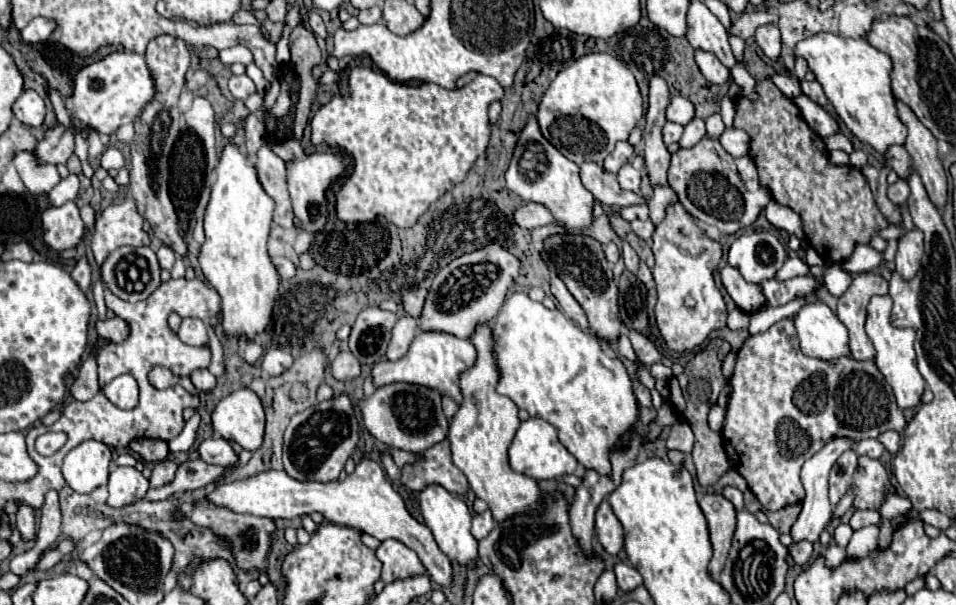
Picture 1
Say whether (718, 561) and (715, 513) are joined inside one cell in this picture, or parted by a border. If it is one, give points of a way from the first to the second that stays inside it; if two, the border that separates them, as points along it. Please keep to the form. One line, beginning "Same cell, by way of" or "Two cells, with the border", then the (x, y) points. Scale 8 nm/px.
Same cell, by way of (716, 537)

